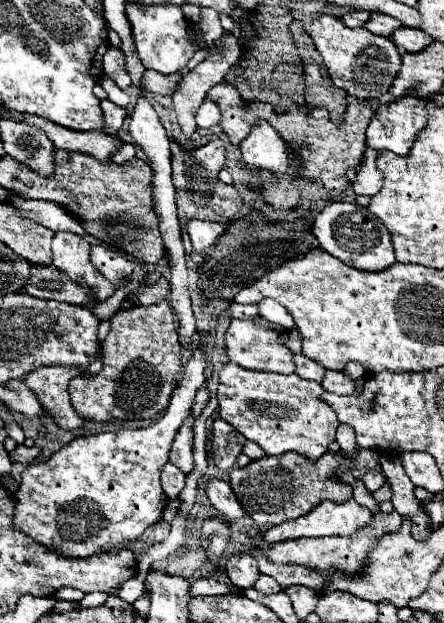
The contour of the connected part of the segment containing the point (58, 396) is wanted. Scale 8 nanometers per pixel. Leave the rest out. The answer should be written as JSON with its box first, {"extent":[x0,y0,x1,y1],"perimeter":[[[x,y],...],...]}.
{"extent":[23,366,85,430],"perimeter":[[[47,366],[41,370],[33,370],[23,380],[43,404],[47,416],[51,416],[51,420],[63,430],[75,430],[85,424],[85,420],[75,414],[67,392],[67,382],[83,372],[85,370],[75,370],[73,366]]]}

